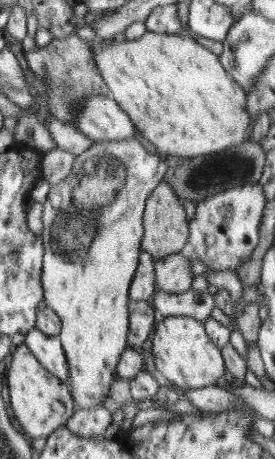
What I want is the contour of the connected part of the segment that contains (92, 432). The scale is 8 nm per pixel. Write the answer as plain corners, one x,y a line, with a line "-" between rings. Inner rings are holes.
103,405
88,408
77,407
64,426
82,438
103,437
112,423
112,413

